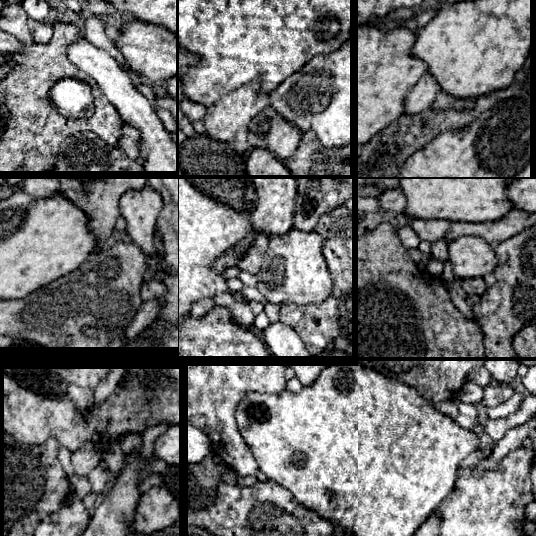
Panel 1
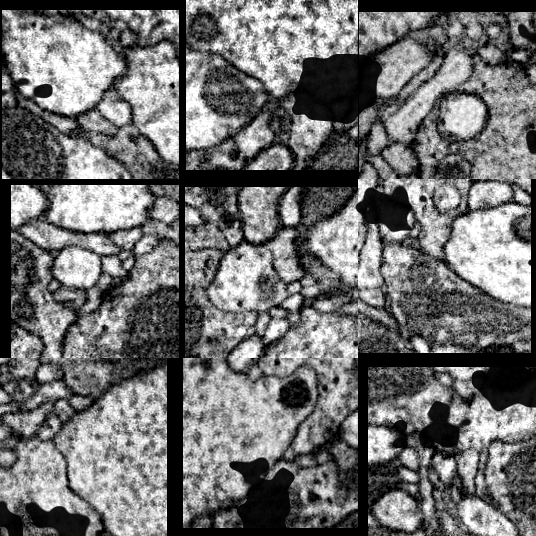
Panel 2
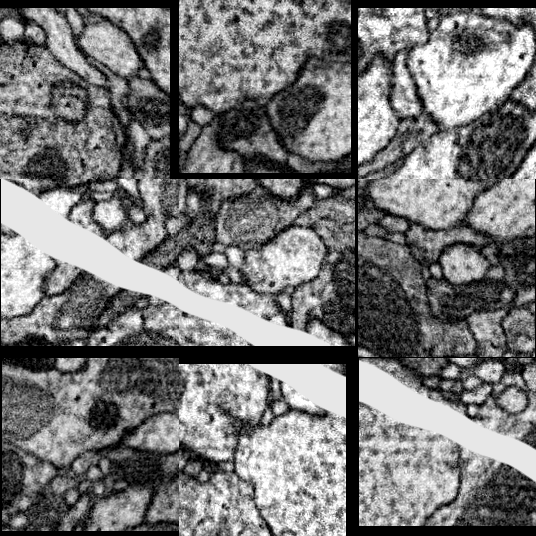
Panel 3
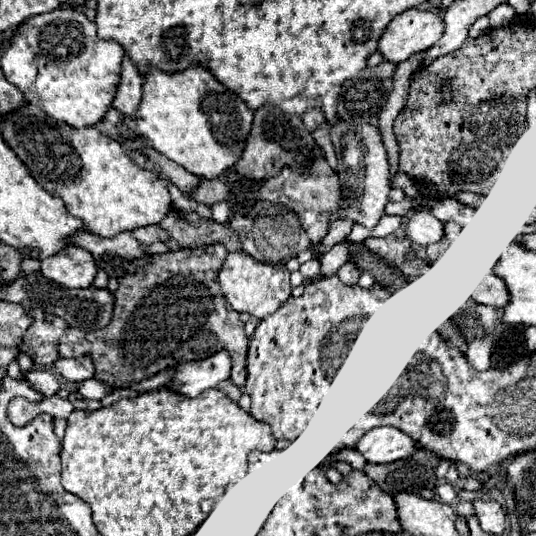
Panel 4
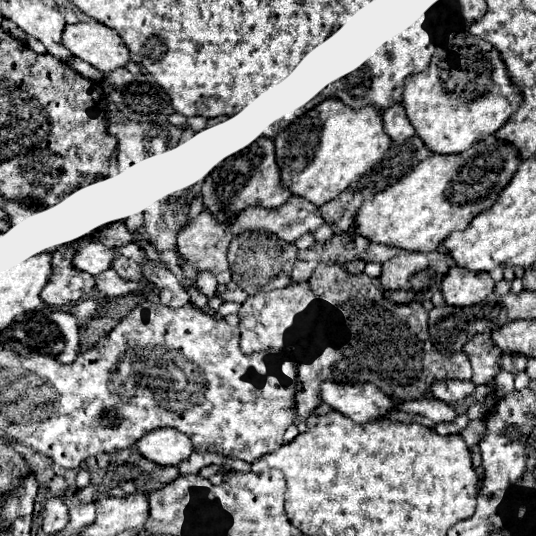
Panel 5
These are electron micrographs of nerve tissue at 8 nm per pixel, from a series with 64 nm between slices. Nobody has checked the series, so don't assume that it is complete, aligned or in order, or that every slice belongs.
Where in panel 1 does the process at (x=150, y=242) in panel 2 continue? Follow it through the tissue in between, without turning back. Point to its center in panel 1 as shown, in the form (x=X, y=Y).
(x=410, y=239)

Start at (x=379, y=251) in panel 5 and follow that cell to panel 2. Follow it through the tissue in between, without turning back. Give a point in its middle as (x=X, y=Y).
(x=124, y=239)

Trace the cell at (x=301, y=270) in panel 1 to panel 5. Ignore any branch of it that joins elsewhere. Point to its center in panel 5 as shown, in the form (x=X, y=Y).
(x=275, y=320)

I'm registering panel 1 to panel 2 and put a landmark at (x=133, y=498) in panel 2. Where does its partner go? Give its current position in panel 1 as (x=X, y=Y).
(x=389, y=501)

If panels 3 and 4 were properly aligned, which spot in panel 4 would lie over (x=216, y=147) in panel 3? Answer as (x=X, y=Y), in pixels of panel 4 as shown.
(x=300, y=149)

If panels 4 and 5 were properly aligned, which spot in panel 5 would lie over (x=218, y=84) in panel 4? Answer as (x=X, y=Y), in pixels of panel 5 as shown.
(x=310, y=109)

